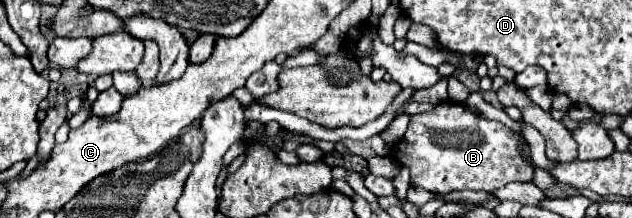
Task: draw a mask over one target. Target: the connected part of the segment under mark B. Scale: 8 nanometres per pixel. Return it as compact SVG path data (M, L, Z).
M443 102L429 112L415 114L409 120L405 136L391 146L391 158L407 166L411 184L435 194L453 190L483 190L491 192L509 182L531 182L533 168L521 158L517 140L521 136L511 132L501 122L489 120L477 112L463 108L463 104Z

